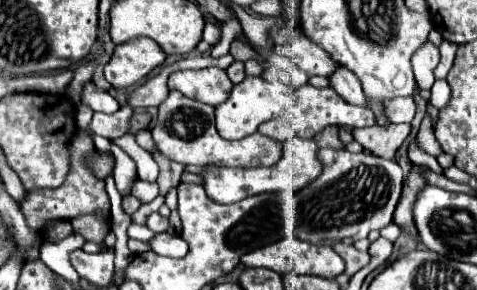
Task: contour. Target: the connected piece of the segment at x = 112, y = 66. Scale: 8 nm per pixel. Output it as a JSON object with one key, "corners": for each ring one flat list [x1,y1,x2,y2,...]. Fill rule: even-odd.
{"corners":[[132,39,116,47,112,59,104,67,104,75,112,87,132,87,164,61,166,53,156,41]]}

